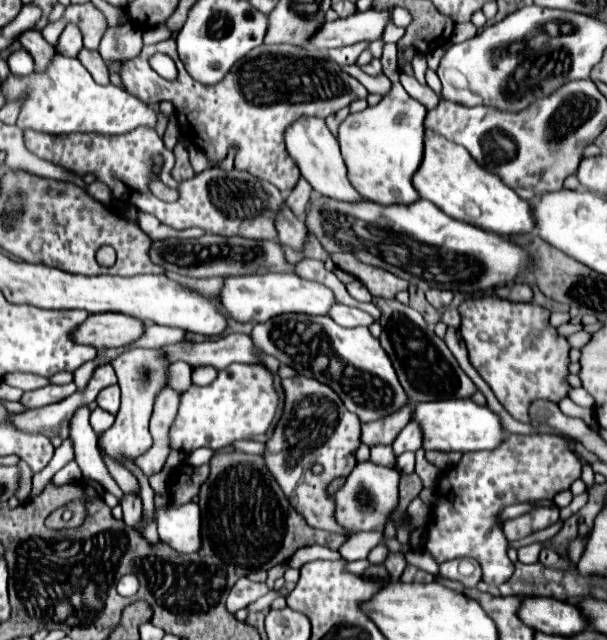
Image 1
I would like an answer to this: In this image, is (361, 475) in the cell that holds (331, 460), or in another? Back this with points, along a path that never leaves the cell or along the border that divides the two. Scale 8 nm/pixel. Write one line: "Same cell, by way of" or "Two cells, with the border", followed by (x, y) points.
Two cells, with the border (346, 477), (350, 475), (350, 472), (352, 472), (352, 470), (356, 467), (357, 464)

